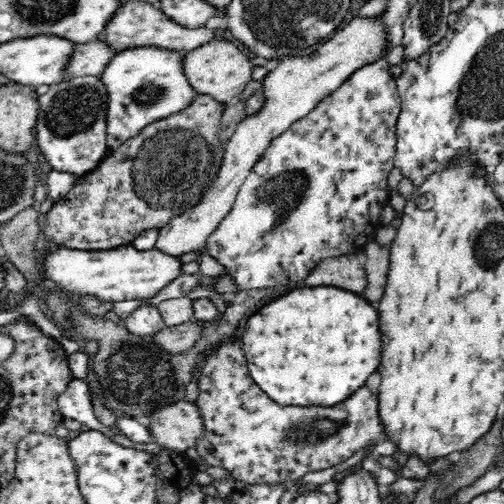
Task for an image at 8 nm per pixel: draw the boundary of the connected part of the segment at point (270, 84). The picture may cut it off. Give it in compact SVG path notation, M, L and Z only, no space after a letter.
M357 17L327 38L315 53L278 60L276 68L268 72L261 81L261 93L264 97L261 110L254 115L247 115L247 118L238 124L236 131L225 144L219 172L210 182L200 202L192 208L184 209L159 230L155 248L176 258L199 250L202 253L199 258L199 272L202 275L218 278L224 274L224 267L208 255L206 238L230 212L238 191L249 177L253 166L278 136L286 133L290 126L310 114L321 100L338 90L352 72L382 56L382 50L384 31L378 17L370 20Z

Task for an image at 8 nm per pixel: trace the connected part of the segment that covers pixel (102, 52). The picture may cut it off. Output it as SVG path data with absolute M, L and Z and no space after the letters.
M102 41L77 43L72 50L72 56L70 56L68 64L64 66L64 78L60 81L69 81L73 78L88 75L100 76L104 66L110 62L115 53Z

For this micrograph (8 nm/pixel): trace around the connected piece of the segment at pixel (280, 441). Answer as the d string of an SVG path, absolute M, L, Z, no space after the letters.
M233 339L226 340L222 344L218 344L212 350L204 352L204 364L198 370L200 376L196 383L198 384L199 394L194 400L194 405L198 407L198 413L204 421L204 434L196 440L196 452L199 455L199 458L206 465L214 467L222 467L226 469L228 476L236 481L240 481L246 484L258 484L258 485L281 485L288 484L292 480L296 480L308 472L318 472L318 470L326 470L336 464L348 460L358 450L362 450L364 446L368 444L376 444L379 437L384 437L384 429L382 429L382 423L380 422L380 417L378 417L378 400L374 400L372 392L368 388L360 388L356 390L356 394L352 394L348 400L340 402L340 406L282 406L274 402L268 395L266 395L253 381L253 378L250 376L249 368L247 367L247 358L243 353L243 348L240 346L238 341Z

